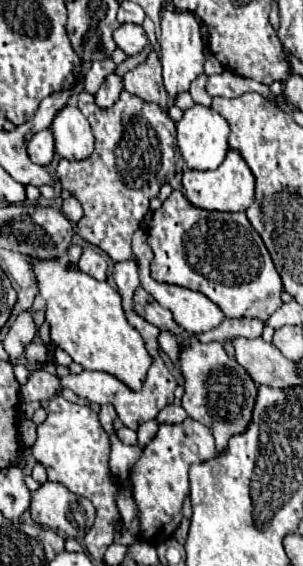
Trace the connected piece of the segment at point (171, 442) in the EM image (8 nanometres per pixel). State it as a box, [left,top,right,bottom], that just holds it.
[131,419,217,543]

